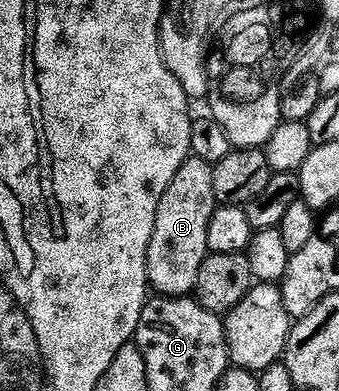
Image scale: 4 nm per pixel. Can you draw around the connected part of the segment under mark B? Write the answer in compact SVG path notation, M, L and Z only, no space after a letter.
M191 156L179 168L158 207L153 235L147 252L147 279L150 288L164 297L185 297L195 293L201 263L210 252L208 229L218 208L214 195L214 166Z

